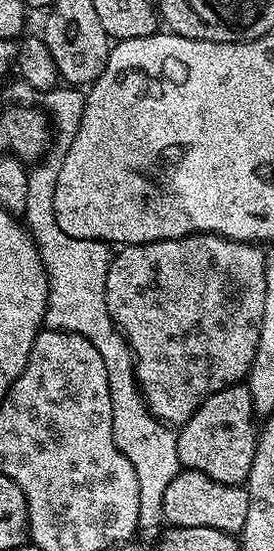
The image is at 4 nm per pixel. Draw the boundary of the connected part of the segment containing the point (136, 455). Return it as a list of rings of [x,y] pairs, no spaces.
[[[56,87],[44,92],[41,99],[42,108],[53,126],[53,144],[40,160],[30,166],[27,175],[29,191],[21,217],[27,232],[35,241],[41,263],[47,272],[47,310],[43,316],[43,325],[89,339],[89,343],[93,343],[101,355],[105,363],[105,375],[109,377],[109,399],[113,403],[113,439],[121,455],[133,463],[133,471],[137,474],[139,529],[155,529],[164,524],[161,499],[165,499],[165,487],[169,487],[169,483],[173,483],[181,471],[177,433],[151,413],[139,390],[139,380],[135,377],[135,355],[131,352],[131,344],[109,315],[109,307],[105,303],[105,279],[111,266],[112,246],[105,241],[73,239],[73,235],[65,235],[65,231],[57,227],[57,215],[53,211],[55,180],[85,111],[87,99],[84,90],[79,87]]]

